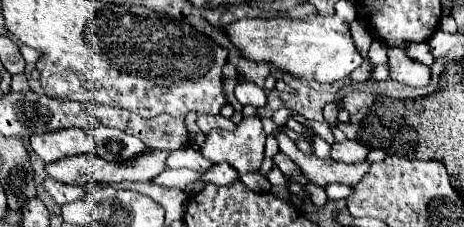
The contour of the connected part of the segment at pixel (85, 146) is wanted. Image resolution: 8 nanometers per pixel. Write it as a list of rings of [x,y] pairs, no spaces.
[[[59,129],[45,135],[33,135],[29,139],[31,149],[45,161],[55,163],[69,155],[81,155],[81,153],[95,153],[95,145],[89,139],[89,135],[83,129]]]

